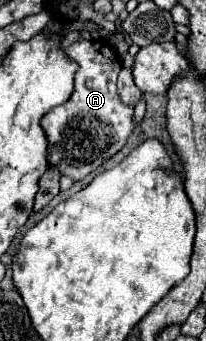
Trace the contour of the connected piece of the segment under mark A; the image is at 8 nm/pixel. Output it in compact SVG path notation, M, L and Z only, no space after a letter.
M104 38L78 40L76 44L66 48L66 54L80 66L74 80L74 96L66 104L52 108L42 118L42 128L50 140L48 162L52 166L58 166L60 174L82 180L126 144L130 132L134 130L134 108L124 106L118 98L116 80L122 64L118 52L110 42L106 42Z

